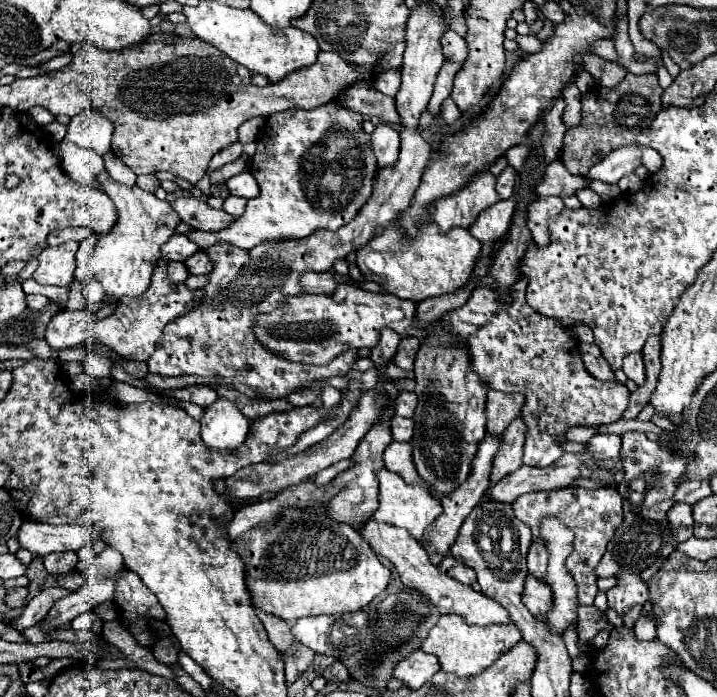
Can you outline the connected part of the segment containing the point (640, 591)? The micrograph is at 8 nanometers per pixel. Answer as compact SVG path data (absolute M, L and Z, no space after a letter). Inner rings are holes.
M621 572L617 576L617 584L607 592L607 598L609 608L625 614L633 604L645 604L649 598L649 590L639 574Z

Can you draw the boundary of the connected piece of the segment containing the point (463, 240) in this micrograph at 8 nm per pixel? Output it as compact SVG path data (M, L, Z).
M429 222L419 226L415 238L407 238L401 228L393 226L393 230L387 228L357 252L357 266L365 280L377 282L385 292L403 300L421 302L459 290L471 278L479 252L481 242L473 238L467 228L453 228L443 234L437 224Z

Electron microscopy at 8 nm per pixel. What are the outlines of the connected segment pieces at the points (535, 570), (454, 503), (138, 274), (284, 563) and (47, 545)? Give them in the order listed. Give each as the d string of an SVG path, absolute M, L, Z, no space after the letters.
M565 488L565 490L553 490L551 494L547 492L531 492L519 496L513 504L515 518L523 520L531 532L533 532L533 542L527 554L527 568L529 574L535 576L539 582L545 582L545 572L547 572L547 548L543 540L539 538L541 522L545 518L557 518L563 522L569 530L573 530L573 552L567 556L565 566L571 574L571 578L577 584L577 602L579 604L593 604L593 598L597 594L597 576L595 576L595 566L605 554L605 548L609 540L613 538L615 530L623 524L623 510L621 510L621 496L617 494L615 488Z
M485 436L485 440L479 444L479 452L475 456L475 462L473 462L473 474L471 478L459 486L459 490L455 490L453 494L449 494L447 498L441 500L441 506L443 506L443 514L425 530L423 534L423 548L427 550L427 554L445 554L449 552L449 548L453 546L455 538L457 538L457 532L461 528L461 524L465 522L467 514L471 514L471 510L481 502L483 498L483 492L489 488L489 472L491 472L491 460L495 456L495 452L499 450L499 442L501 438L493 438L493 436Z
M101 172L97 182L101 184L101 190L113 200L119 218L107 234L99 234L83 278L95 276L101 282L105 294L113 298L139 298L149 288L155 262L161 258L161 246L175 234L175 226L181 222L181 218L175 214L169 202L155 198L155 194L145 192L139 186L127 188L115 182L107 172Z
M315 504L301 510L283 510L275 526L255 526L251 532L243 534L243 538L229 540L229 546L245 562L245 580L247 590L251 592L253 608L283 618L285 622L295 622L303 616L357 612L375 596L379 596L387 588L391 578L389 568L379 562L377 554L363 540L363 536L349 524L337 522L327 516L325 504Z
M27 520L17 532L17 540L19 546L29 550L33 556L45 556L51 552L65 552L65 550L77 552L87 542L99 540L99 536L95 536L93 530L85 526L73 524L53 526Z

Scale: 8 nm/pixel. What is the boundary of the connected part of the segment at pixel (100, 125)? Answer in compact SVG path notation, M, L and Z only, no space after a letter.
M83 110L81 114L73 116L67 126L67 142L77 146L91 148L95 154L107 154L111 150L111 134L113 124L97 110Z

